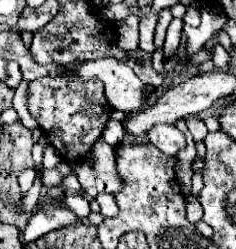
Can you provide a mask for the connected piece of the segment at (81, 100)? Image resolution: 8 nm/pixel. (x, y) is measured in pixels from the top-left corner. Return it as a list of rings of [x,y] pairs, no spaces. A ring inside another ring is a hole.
[[[44,78],[44,80],[34,80],[30,82],[30,112],[36,118],[36,122],[42,126],[46,132],[48,142],[58,150],[58,154],[72,162],[78,164],[84,160],[84,156],[90,152],[94,140],[102,134],[108,114],[110,114],[110,104],[104,100],[104,88],[96,84],[96,80],[88,80],[88,84],[80,84],[80,80],[64,80],[62,78]]]

